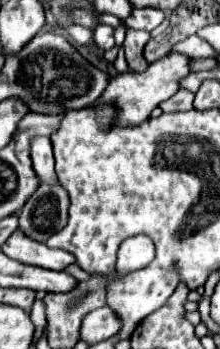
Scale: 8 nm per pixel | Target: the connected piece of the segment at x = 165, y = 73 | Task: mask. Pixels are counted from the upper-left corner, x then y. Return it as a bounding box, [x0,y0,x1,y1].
[97,51,193,125]

